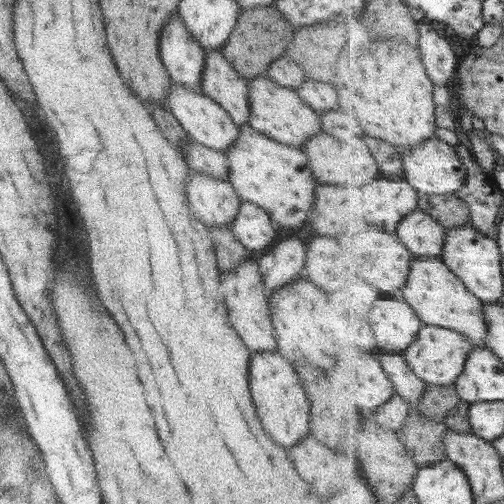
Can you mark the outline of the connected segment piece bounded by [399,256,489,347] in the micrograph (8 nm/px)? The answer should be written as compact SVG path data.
M441 256L415 257L407 284L402 288L399 296L415 309L425 325L457 330L469 336L473 346L485 346L489 327L483 313L484 302L472 294L461 277L444 263Z

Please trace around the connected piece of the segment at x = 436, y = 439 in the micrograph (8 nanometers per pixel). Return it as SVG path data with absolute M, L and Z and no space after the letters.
M417 406L409 408L407 422L397 431L401 440L419 467L448 459L443 438L448 430L446 423L423 416Z

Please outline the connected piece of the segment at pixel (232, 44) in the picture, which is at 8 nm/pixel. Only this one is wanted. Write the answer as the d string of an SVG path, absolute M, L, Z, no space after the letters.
M272 5L253 6L241 9L237 23L229 39L221 46L219 52L233 66L233 70L245 80L265 76L269 64L283 56L283 50L289 46L289 28L291 25Z

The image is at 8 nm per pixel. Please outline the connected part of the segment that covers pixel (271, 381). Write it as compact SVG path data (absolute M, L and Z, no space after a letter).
M253 351L249 360L249 390L265 434L279 446L289 448L309 434L310 404L293 364L278 351Z

